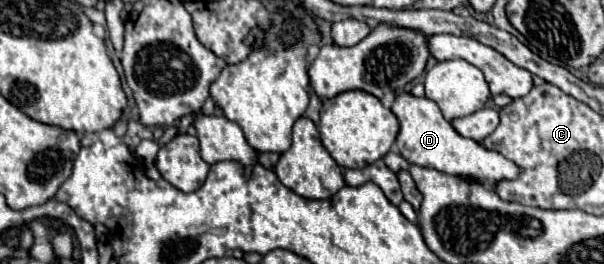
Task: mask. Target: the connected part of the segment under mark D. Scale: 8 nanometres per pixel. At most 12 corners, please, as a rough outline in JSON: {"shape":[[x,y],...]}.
{"shape":[[398,93],[396,145],[414,165],[492,185],[520,173],[460,137],[428,97]]}

